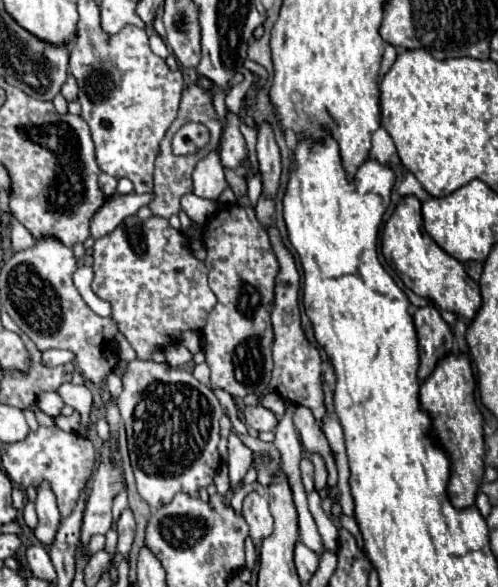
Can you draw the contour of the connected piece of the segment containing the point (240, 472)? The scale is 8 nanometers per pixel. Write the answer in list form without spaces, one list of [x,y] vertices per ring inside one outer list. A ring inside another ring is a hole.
[[[238,434],[228,436],[228,466],[230,466],[230,484],[232,488],[240,488],[240,480],[252,464],[252,450],[238,438]]]

